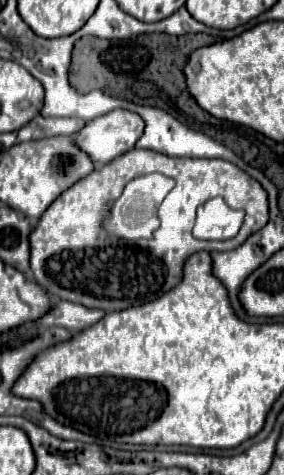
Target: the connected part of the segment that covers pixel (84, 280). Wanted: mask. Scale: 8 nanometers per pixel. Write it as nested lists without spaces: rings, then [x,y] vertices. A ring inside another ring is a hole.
[[[132,149],[112,159],[108,165],[94,169],[88,177],[80,179],[80,183],[68,187],[68,191],[64,191],[44,211],[44,215],[38,219],[32,233],[28,235],[30,269],[36,283],[40,283],[46,293],[58,299],[72,301],[88,309],[102,309],[108,313],[122,311],[140,303],[154,301],[156,297],[168,293],[182,277],[182,263],[190,253],[236,249],[252,233],[262,229],[266,221],[266,191],[256,179],[252,179],[234,163],[222,159],[168,157],[156,151]],[[144,173],[162,173],[176,179],[176,189],[172,189],[160,205],[160,227],[152,235],[154,241],[124,241],[106,235],[100,219],[108,211],[108,201],[118,199],[124,185]],[[212,197],[224,197],[228,205],[246,211],[240,233],[228,241],[198,241],[196,237],[192,237],[196,209]]]

